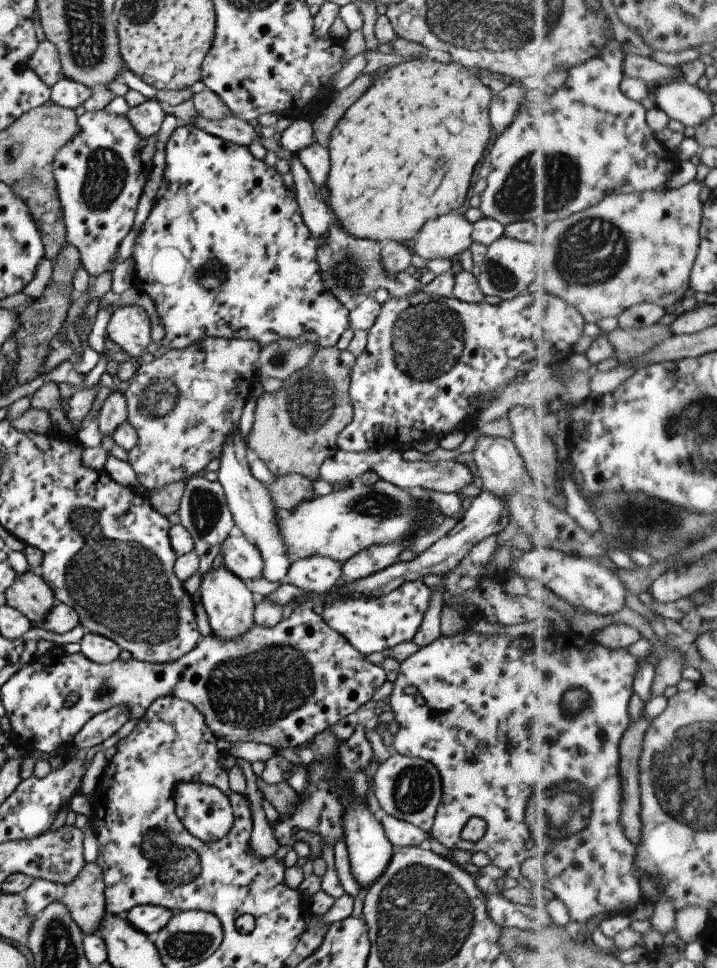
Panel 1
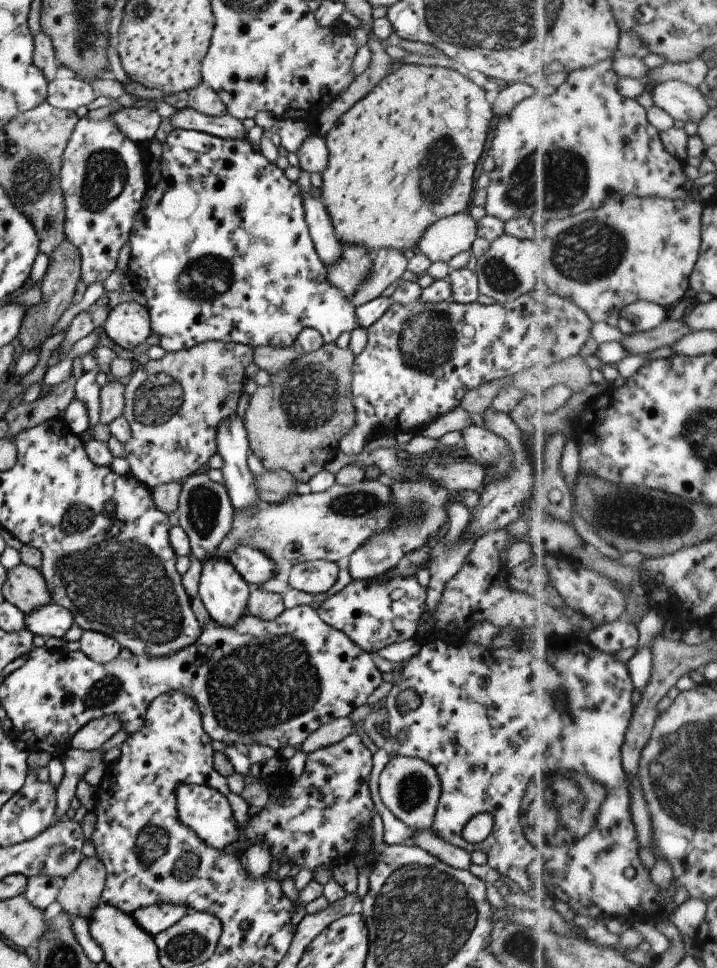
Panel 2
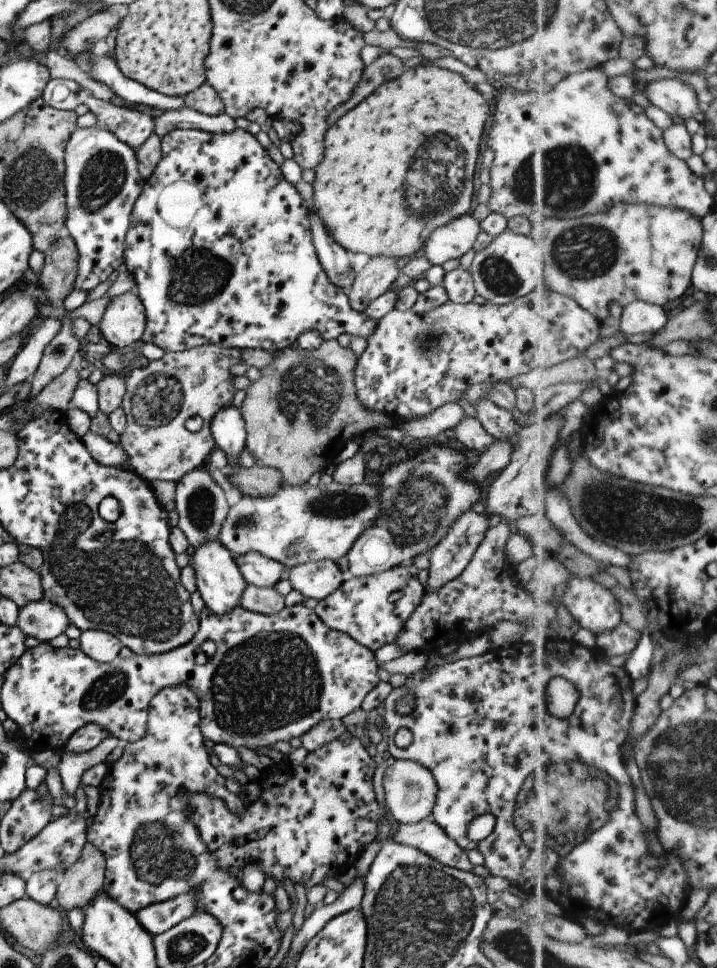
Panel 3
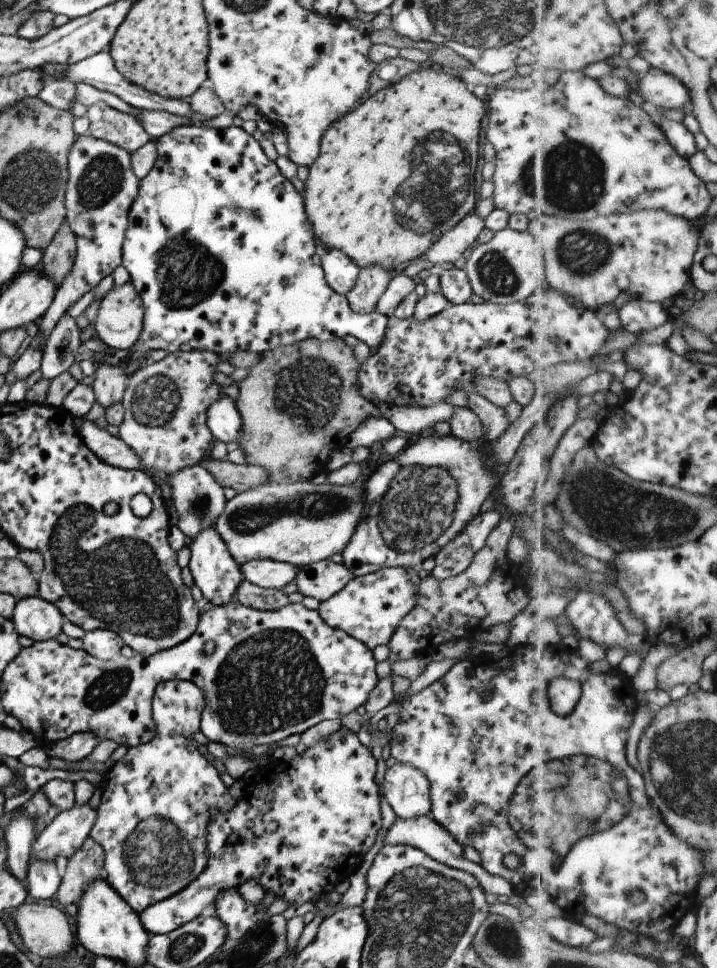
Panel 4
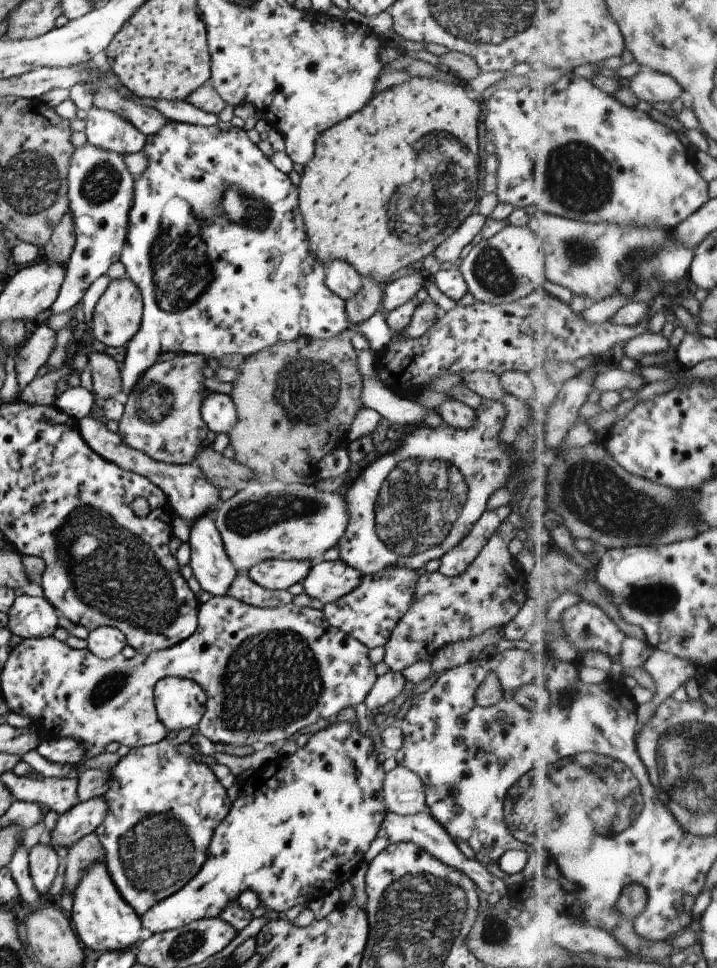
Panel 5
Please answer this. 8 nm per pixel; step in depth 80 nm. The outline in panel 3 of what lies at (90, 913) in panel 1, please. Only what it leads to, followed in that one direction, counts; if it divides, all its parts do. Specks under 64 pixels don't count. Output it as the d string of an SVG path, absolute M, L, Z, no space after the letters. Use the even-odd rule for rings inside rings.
M85 841L75 862L59 878L54 898L63 910L82 909L102 888L104 858L94 844Z

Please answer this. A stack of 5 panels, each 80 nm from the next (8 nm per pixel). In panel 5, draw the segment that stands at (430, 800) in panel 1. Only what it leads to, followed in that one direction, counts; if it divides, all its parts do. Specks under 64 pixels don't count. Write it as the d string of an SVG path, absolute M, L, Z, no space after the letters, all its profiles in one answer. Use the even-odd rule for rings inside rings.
M401 765L384 774L382 797L386 810L398 815L421 813L426 806L424 786L420 778Z

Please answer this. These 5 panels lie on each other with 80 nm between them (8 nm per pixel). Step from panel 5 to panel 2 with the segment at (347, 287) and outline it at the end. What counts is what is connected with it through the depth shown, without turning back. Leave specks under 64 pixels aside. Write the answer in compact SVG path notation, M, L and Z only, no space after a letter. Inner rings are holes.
M300 170L299 178L295 184L302 196L304 208L304 219L308 228L308 235L313 243L315 252L319 260L327 267L332 267L341 258L342 246L336 239L334 230L329 220L329 215L325 210L321 199L311 198L307 190L312 185L309 183L308 173Z

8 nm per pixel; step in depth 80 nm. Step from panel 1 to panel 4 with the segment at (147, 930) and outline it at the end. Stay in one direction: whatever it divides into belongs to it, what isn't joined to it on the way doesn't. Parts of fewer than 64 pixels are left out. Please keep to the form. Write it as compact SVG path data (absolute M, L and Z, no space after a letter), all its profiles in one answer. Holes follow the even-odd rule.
M341 726L328 737L317 740L314 745L308 746L303 753L296 754L287 762L269 759L265 765L256 767L251 780L246 783L242 791L243 794L235 800L233 808L225 812L216 811L210 818L206 826L206 865L204 869L185 888L159 902L155 902L155 904L138 913L143 928L151 935L172 931L179 925L193 920L196 916L211 913L216 903L216 896L221 891L236 890L240 884L247 881L255 881L264 890L264 893L271 892L271 894L274 894L275 899L285 900L287 907L291 906L291 904L301 905L307 901L314 902L317 894L321 895L334 890L335 885L341 880L341 869L345 870L345 866L349 866L351 875L355 872L355 869L361 864L363 855L373 846L377 830L381 826L379 789L377 789L377 783L375 783L375 762L372 752L357 740L356 734Z

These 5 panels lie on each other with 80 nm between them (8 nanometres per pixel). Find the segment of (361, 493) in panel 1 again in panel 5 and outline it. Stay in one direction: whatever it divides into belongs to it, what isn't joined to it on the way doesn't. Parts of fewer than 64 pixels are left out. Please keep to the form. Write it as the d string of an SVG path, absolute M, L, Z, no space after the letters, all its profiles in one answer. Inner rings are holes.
M275 478L263 483L249 480L231 498L220 502L213 514L225 554L240 572L267 559L320 559L342 537L347 519L344 496Z

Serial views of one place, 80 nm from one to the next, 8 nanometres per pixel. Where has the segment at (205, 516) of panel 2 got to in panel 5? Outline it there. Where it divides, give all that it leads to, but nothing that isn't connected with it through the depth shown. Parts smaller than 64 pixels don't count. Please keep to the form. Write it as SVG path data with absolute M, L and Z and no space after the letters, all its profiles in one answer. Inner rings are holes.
M90 416L80 418L77 428L83 442L103 460L112 462L118 467L124 468L126 471L144 476L147 480L151 481L151 484L159 488L168 502L167 507L173 515L183 518L189 528L195 518L200 514L203 514L205 511L211 512L211 510L217 510L217 506L220 504L219 491L216 491L207 482L207 479L198 469L194 460L193 463L187 464L167 464L153 460L146 454L127 446L119 438L118 433L109 431L105 427L105 423L101 423L99 420L93 419Z

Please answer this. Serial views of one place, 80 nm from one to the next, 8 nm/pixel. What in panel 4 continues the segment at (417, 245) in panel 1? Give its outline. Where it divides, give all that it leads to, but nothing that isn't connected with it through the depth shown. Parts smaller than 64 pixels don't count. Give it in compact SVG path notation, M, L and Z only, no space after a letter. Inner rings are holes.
M474 212L466 214L453 228L442 234L423 254L423 258L433 262L437 268L442 262L455 262L459 256L465 256L471 250L471 244L476 241L479 232L484 227L484 219Z

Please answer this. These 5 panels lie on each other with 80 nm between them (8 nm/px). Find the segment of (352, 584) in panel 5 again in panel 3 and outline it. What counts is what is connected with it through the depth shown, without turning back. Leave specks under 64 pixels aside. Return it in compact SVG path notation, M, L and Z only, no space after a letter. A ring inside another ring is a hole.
M323 559L309 561L288 570L285 578L293 590L297 590L301 596L314 598L320 601L328 594L339 588L343 582L341 571L334 561Z

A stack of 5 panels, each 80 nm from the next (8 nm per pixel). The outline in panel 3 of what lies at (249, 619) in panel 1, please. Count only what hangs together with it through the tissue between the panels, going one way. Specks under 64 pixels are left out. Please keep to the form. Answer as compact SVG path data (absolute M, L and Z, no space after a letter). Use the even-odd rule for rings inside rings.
M217 539L208 540L196 546L190 556L189 564L193 568L196 590L204 605L213 614L225 614L239 605L245 582L236 565L235 557Z

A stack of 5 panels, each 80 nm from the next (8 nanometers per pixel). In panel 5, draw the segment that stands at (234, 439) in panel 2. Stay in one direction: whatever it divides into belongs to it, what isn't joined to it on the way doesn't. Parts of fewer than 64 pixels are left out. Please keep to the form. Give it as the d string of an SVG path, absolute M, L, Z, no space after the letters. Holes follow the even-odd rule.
M209 391L201 401L200 415L205 426L214 434L227 434L235 422L234 404L228 394Z

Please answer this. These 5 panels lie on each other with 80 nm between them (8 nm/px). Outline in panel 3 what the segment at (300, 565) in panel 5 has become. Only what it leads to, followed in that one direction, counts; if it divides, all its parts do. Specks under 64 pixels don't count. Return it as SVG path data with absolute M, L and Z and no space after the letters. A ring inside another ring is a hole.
M250 552L235 558L236 565L245 584L259 588L273 587L282 580L284 566L265 558L256 552Z

